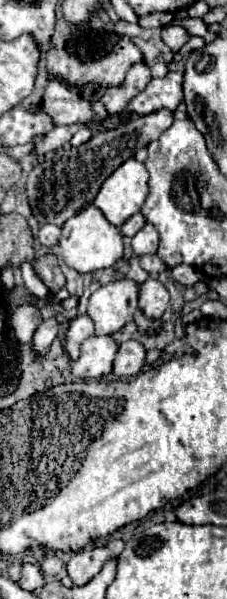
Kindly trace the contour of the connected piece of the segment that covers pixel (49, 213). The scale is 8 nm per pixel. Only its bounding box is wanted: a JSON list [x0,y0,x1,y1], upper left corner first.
[27,110,173,226]

